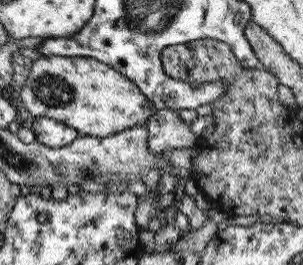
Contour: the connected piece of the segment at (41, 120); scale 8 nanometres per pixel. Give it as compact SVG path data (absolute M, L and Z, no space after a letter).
M35 117L31 125L35 141L50 148L68 145L79 133L68 125L58 123L47 117Z

